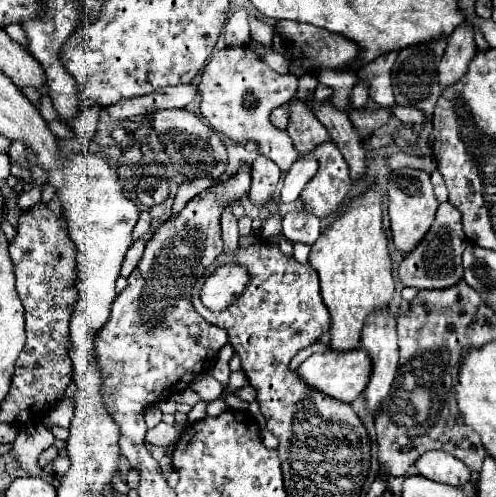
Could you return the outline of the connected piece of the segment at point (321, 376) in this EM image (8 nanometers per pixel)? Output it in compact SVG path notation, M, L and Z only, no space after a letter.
M361 346L349 350L349 352L325 352L325 354L313 354L307 358L297 370L297 374L301 378L305 378L305 382L313 384L313 388L323 390L325 394L343 400L343 402L353 402L369 384L371 378L371 358L367 354L367 350Z

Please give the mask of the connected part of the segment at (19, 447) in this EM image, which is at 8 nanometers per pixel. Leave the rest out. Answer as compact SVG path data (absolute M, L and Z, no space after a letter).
M25 424L19 428L19 434L13 442L11 456L13 460L23 466L31 476L39 476L39 454L53 446L55 438L43 424Z

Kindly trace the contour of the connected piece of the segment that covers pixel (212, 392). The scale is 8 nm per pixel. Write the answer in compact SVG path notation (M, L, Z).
M209 374L197 376L197 378L191 382L189 388L195 390L195 392L201 396L201 400L205 400L205 402L217 400L217 398L221 396L221 392L223 392L223 386L221 386L213 376L209 376Z

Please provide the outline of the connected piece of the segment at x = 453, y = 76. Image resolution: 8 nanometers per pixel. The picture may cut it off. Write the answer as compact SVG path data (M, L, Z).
M463 24L447 40L445 54L439 62L439 86L441 86L441 90L445 90L447 86L453 86L457 80L461 80L465 76L475 52L477 52L477 46L473 40L473 26Z

